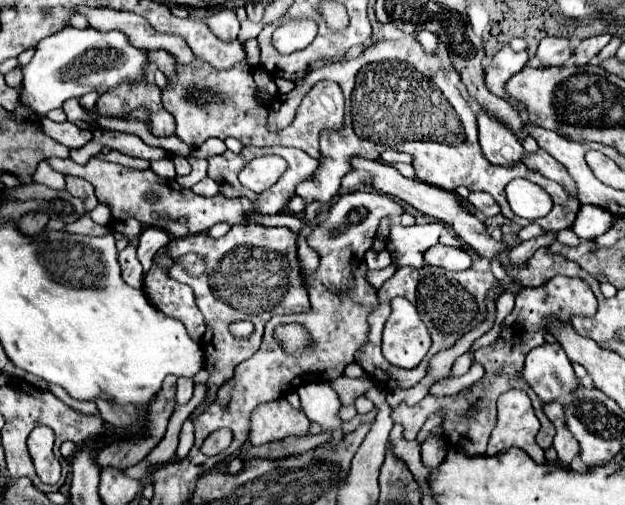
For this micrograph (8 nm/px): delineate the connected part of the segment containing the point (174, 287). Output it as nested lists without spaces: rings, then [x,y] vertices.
[[[162,247],[162,251],[156,253],[154,263],[144,277],[144,293],[156,309],[160,309],[168,317],[182,321],[188,335],[194,341],[200,341],[200,337],[204,335],[204,327],[206,327],[204,317],[194,303],[192,289],[184,283],[174,281],[168,275],[172,263],[174,261],[168,255],[168,249]]]

